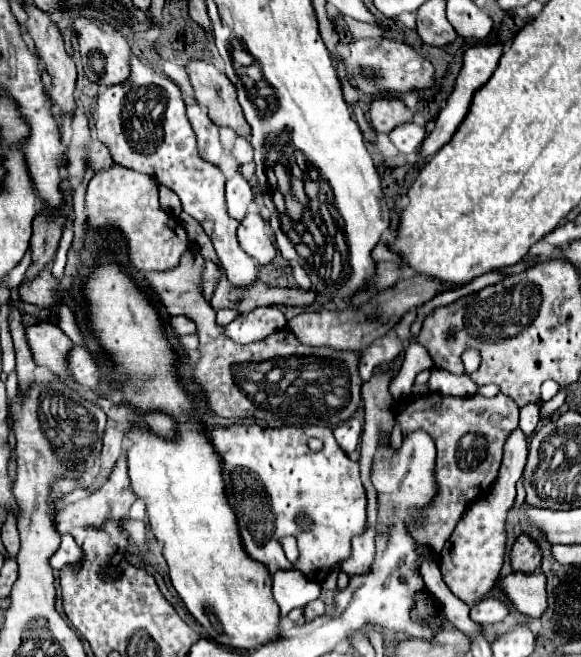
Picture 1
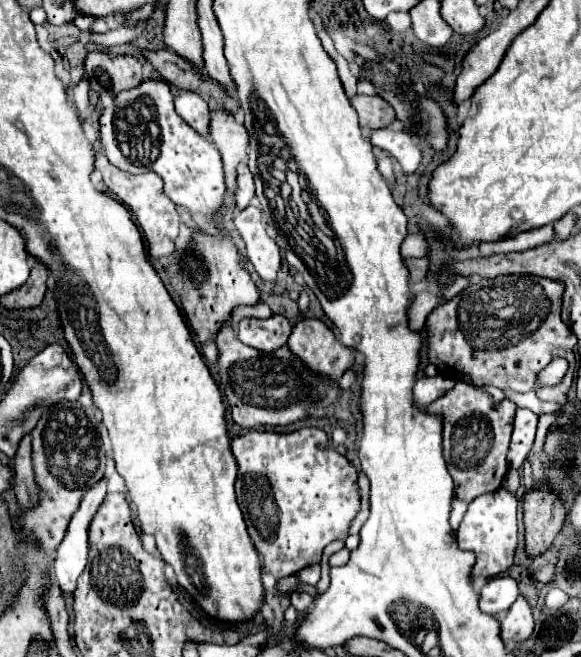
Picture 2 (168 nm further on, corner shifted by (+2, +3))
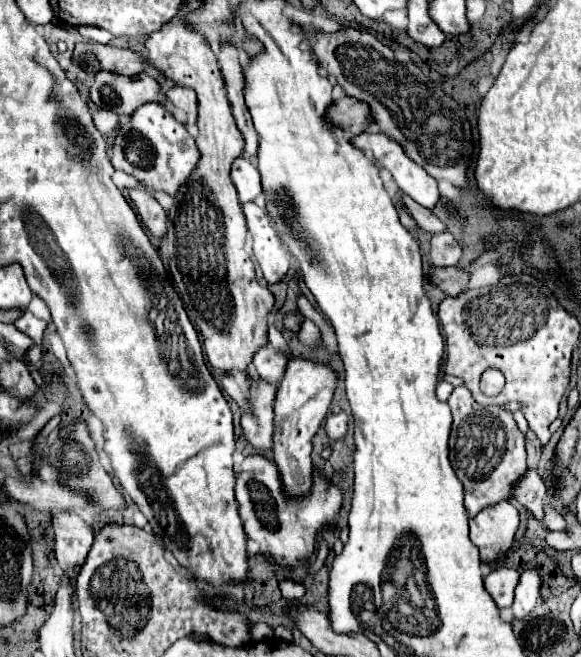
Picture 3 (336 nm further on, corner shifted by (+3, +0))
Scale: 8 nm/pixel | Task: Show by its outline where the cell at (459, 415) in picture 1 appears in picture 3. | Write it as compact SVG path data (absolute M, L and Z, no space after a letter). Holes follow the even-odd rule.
M467 387L453 389L447 403L453 413L449 461L465 487L465 509L469 517L475 517L481 509L507 501L515 483L525 475L525 433L519 431L513 415L507 409L479 405Z

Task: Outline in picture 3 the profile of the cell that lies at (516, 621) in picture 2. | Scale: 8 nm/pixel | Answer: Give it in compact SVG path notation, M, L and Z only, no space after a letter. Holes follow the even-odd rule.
M535 567L523 569L519 583L515 587L515 603L513 603L513 615L515 619L521 619L533 611L539 599L541 589L541 575Z

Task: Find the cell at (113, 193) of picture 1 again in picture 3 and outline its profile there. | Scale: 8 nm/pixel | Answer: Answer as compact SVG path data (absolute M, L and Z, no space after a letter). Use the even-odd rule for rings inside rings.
M129 189L129 197L135 203L139 217L143 221L143 225L155 235L155 237L165 237L167 233L167 213L165 209L153 199L149 197L145 191L139 189Z

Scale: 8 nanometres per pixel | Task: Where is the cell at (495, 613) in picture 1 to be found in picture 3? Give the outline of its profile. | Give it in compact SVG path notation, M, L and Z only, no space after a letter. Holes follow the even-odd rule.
M495 567L485 577L485 589L491 593L499 609L513 605L513 591L519 581L519 571L511 567Z

